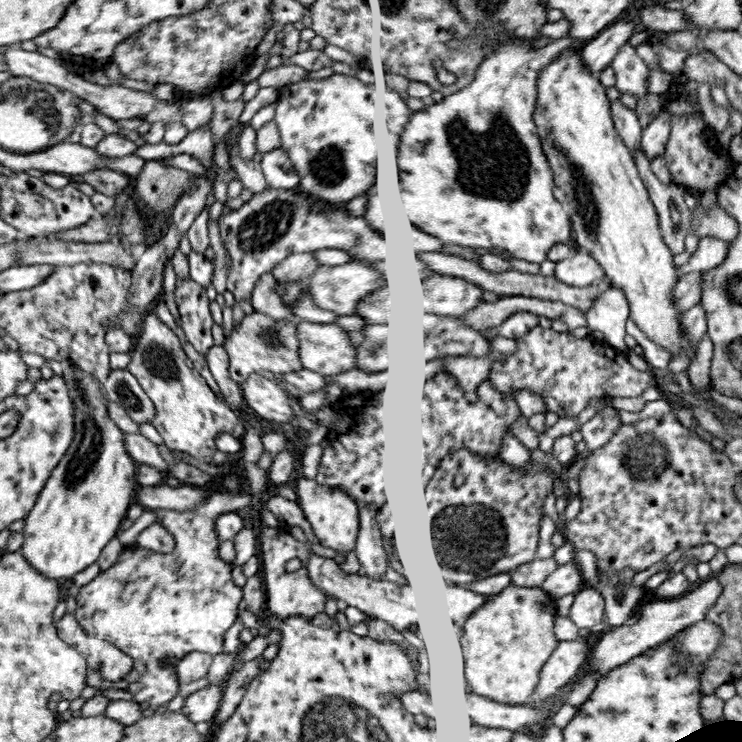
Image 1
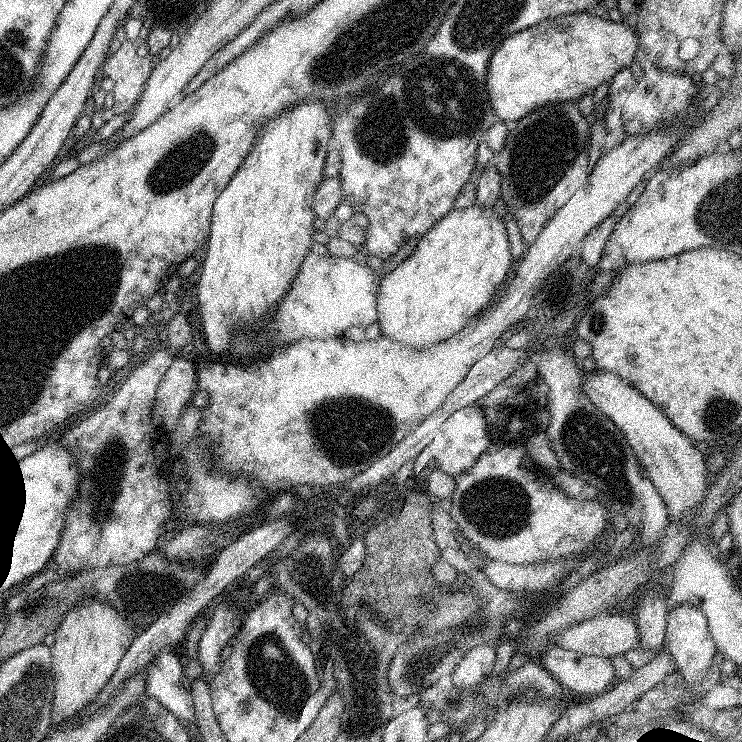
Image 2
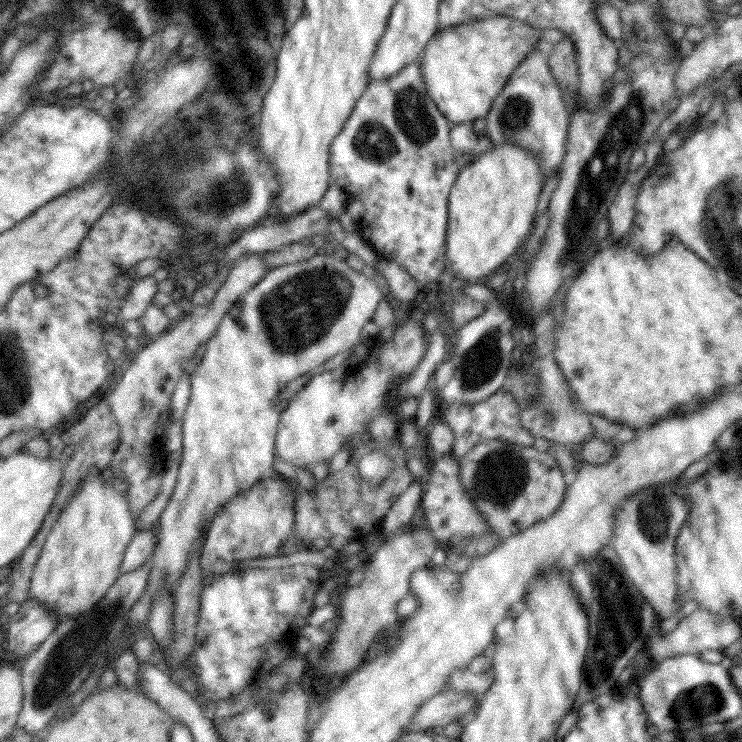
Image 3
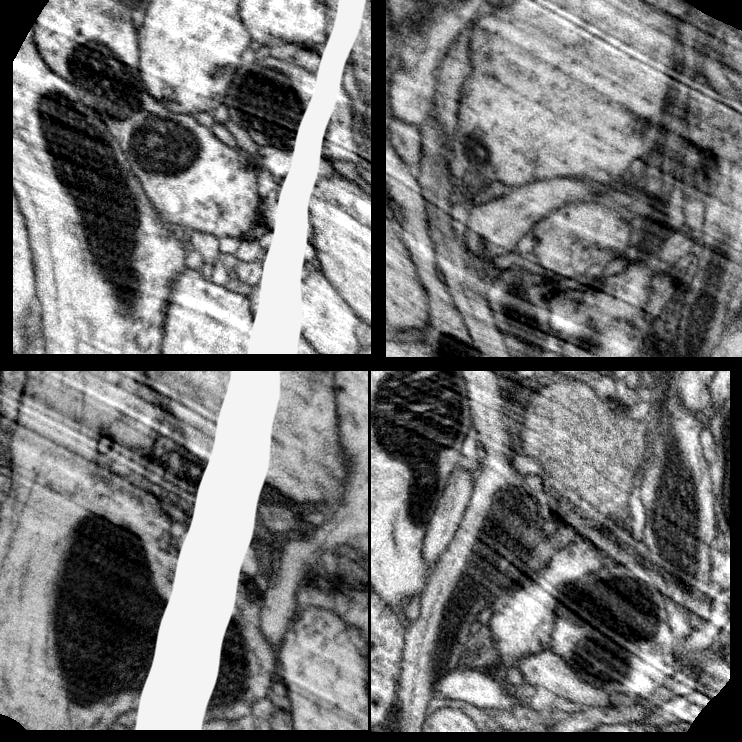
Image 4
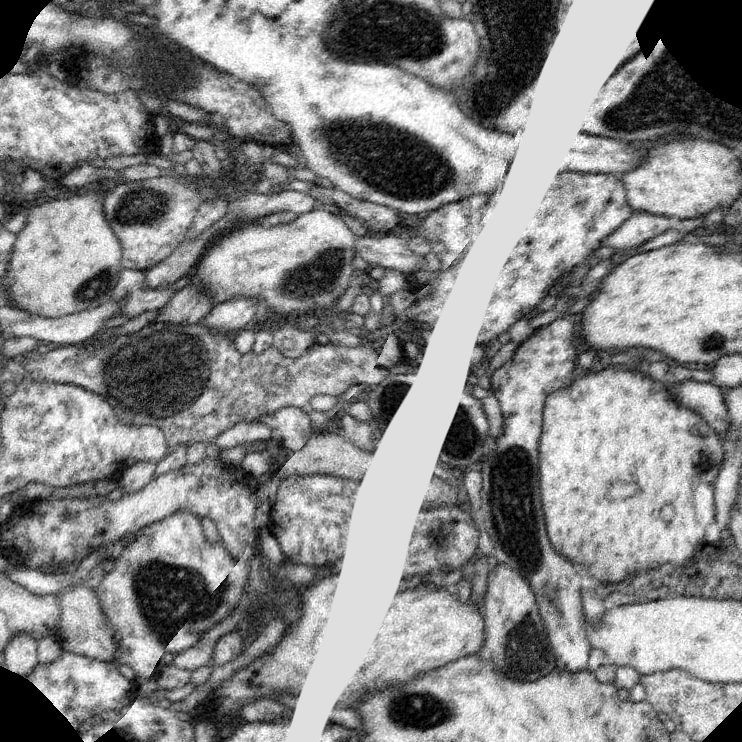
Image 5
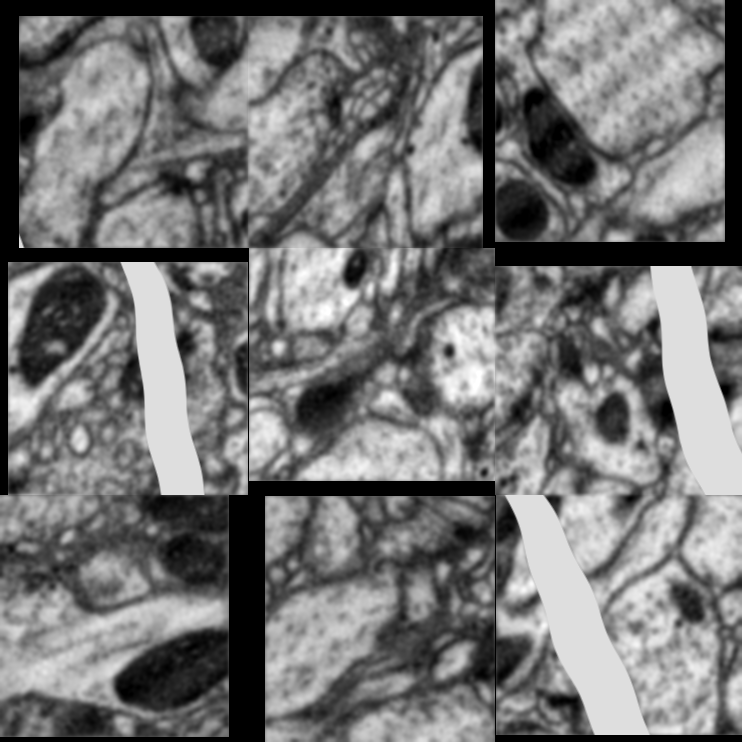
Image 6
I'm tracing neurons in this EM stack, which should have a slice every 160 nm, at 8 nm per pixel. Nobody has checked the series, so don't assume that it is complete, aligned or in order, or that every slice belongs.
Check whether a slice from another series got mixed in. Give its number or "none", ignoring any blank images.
1

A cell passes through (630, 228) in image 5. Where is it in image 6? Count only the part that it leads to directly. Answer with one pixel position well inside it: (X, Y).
(733, 607)

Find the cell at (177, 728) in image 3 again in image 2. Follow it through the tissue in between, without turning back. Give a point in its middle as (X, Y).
(164, 678)

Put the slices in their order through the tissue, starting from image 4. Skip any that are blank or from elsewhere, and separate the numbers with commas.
4, 2, 3, 6, 5

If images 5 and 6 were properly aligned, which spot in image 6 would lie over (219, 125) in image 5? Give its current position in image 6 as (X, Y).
(354, 45)

